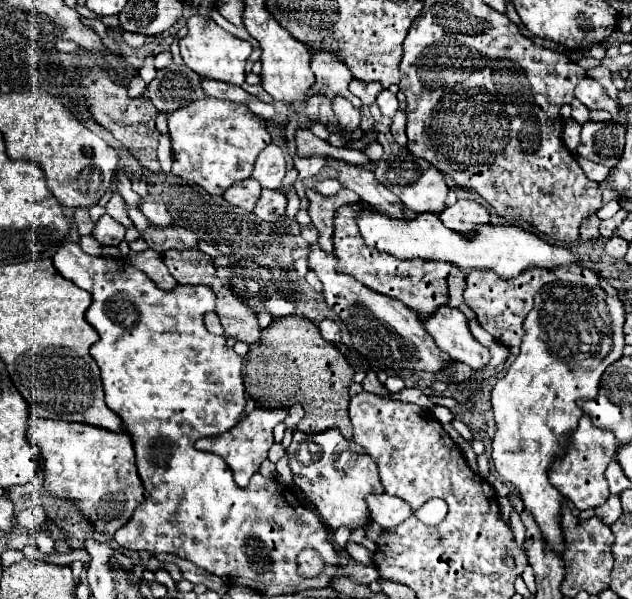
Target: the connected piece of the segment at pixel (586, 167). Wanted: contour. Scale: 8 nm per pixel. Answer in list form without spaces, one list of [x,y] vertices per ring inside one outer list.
[[[576,155],[576,161],[578,161],[578,165],[582,167],[582,171],[586,173],[588,179],[592,179],[592,181],[596,181],[596,183],[602,183],[602,181],[606,179],[608,167],[598,165],[598,163],[594,163],[594,161],[588,161],[588,159],[580,157],[580,155]]]

